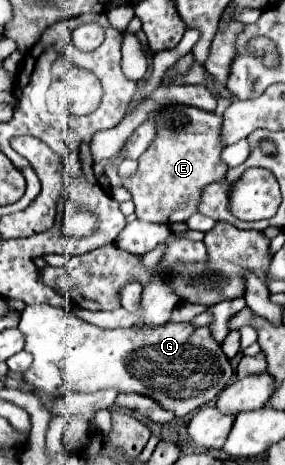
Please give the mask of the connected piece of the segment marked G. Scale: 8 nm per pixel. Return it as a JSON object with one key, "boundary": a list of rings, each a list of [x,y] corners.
{"boundary":[[[50,304],[26,306],[20,316],[20,332],[24,336],[24,350],[34,356],[32,366],[22,374],[22,380],[32,386],[32,392],[44,394],[46,408],[52,408],[52,402],[74,394],[74,392],[98,392],[112,388],[116,392],[136,392],[156,400],[164,410],[170,410],[176,418],[184,418],[194,412],[208,400],[216,398],[232,378],[230,360],[224,356],[220,344],[212,338],[208,326],[194,328],[192,324],[168,322],[156,328],[98,328],[66,308],[56,308]]]}

